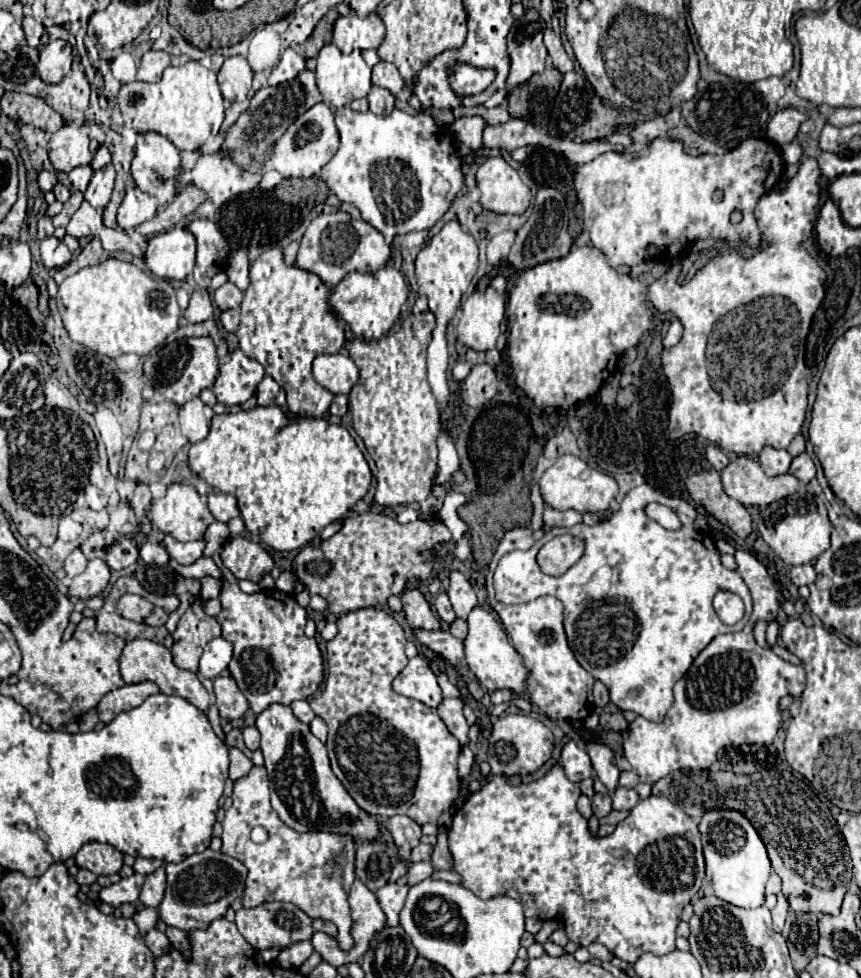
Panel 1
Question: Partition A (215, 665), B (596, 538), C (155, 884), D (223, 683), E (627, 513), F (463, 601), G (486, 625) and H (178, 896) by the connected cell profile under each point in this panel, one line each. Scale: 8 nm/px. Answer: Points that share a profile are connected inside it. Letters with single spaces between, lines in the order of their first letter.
A
B E
C
D
F
G
H

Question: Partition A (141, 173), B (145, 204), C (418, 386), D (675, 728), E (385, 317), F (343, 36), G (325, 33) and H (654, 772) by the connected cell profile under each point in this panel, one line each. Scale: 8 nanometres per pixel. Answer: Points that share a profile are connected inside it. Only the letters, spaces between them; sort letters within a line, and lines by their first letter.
A
B
C
D H
E
F
G

